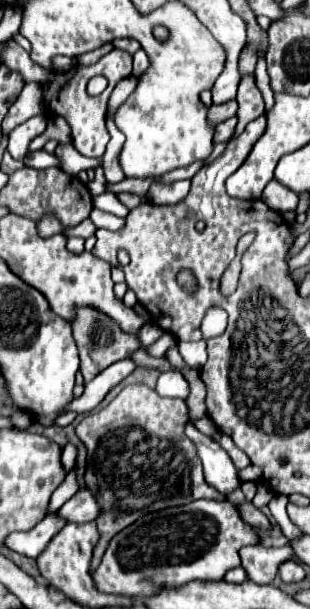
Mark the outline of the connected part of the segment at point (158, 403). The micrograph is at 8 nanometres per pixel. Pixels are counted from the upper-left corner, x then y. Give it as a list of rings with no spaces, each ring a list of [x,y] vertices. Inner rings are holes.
[[[136,382],[128,384],[98,414],[86,416],[76,426],[76,436],[88,450],[84,482],[100,506],[100,516],[96,518],[100,540],[94,546],[90,570],[100,564],[106,542],[146,512],[188,504],[198,498],[224,500],[222,494],[204,482],[202,464],[196,458],[196,444],[184,434],[186,422],[188,406],[184,400],[162,398],[156,390]],[[150,436],[164,438],[164,450],[152,446]]]

